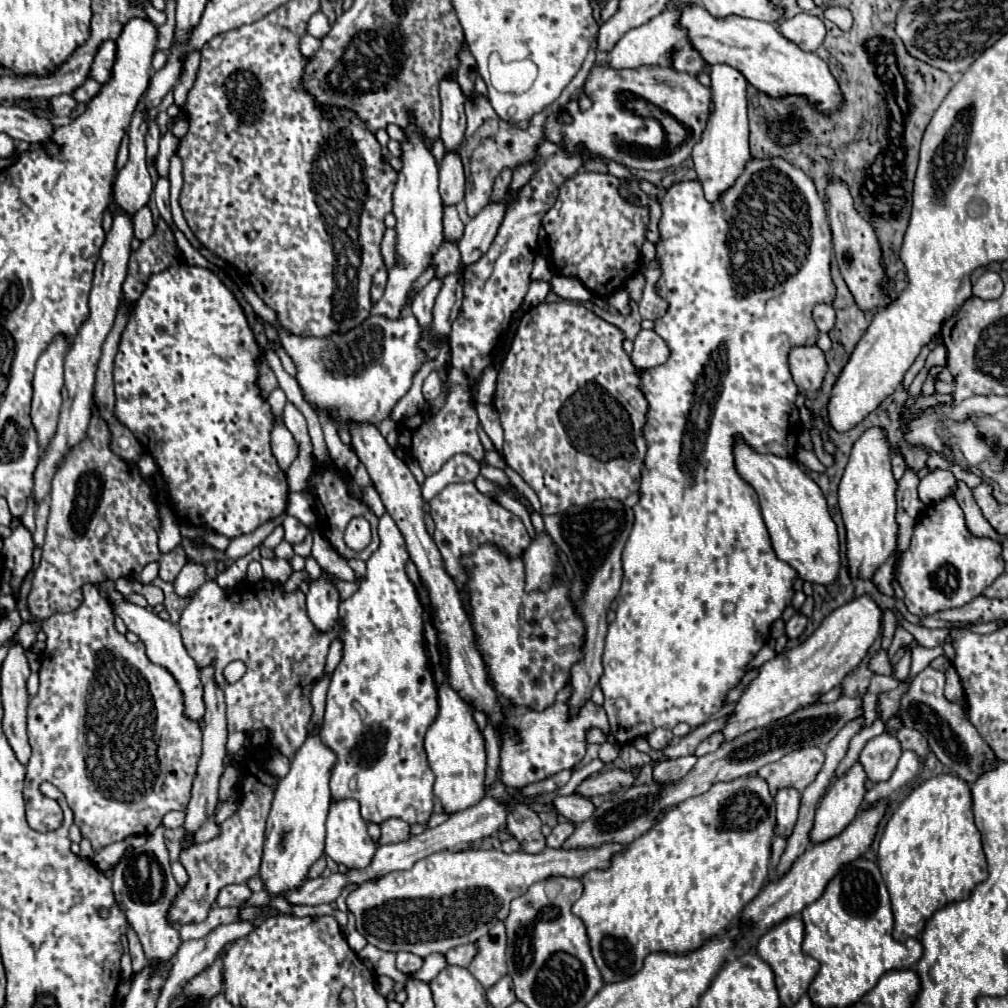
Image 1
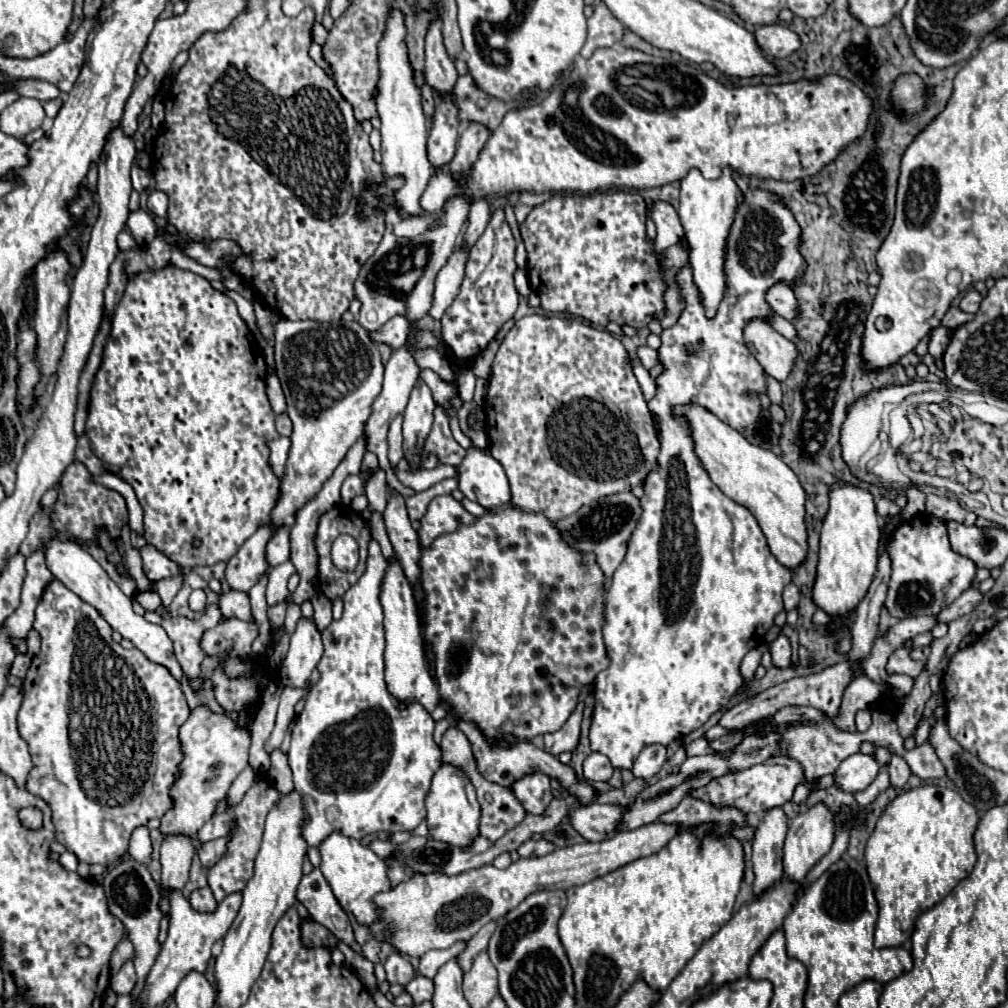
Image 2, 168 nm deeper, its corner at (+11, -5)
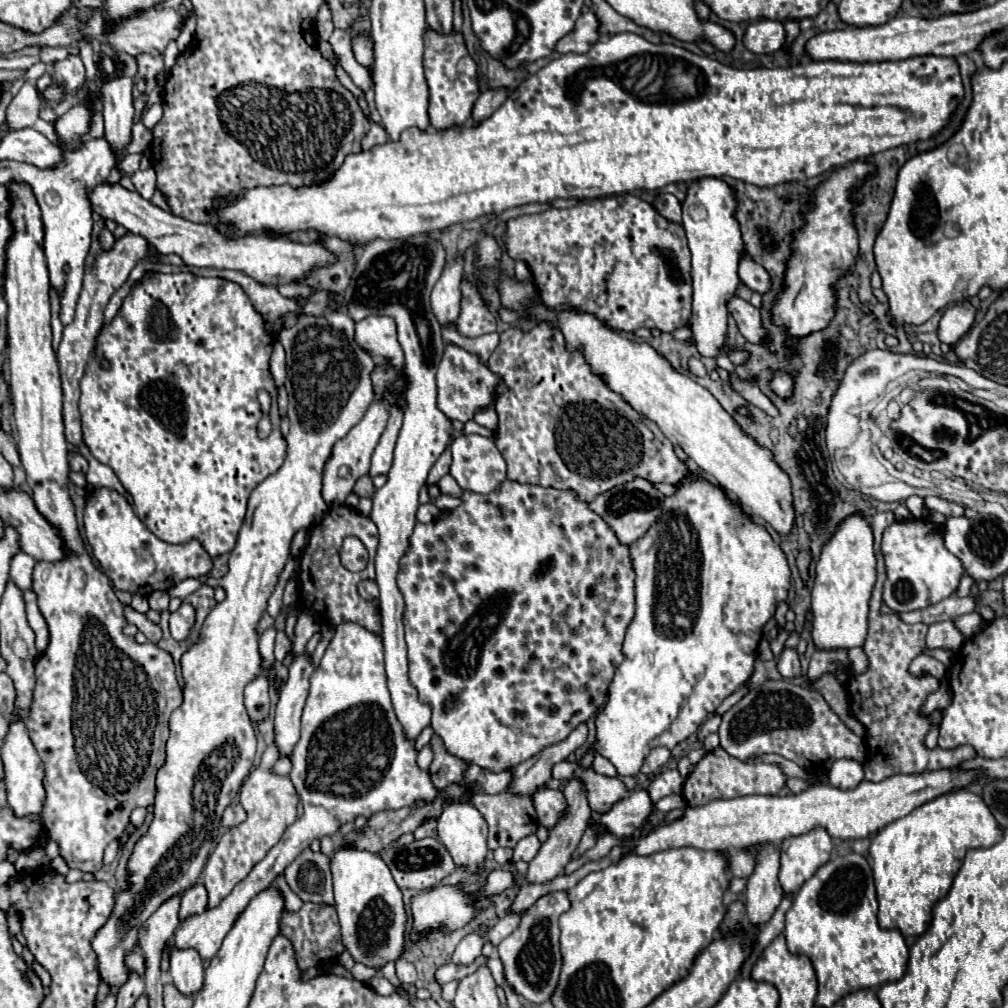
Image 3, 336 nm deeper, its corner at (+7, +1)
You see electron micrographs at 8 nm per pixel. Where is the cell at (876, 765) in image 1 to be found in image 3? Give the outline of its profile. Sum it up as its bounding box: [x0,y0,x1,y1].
[828,758,864,790]

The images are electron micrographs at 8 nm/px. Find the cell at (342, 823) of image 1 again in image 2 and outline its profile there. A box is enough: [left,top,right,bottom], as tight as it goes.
[318,832,390,926]

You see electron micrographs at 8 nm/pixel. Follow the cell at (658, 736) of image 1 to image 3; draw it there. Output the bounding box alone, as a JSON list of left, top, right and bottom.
[642,746,670,774]

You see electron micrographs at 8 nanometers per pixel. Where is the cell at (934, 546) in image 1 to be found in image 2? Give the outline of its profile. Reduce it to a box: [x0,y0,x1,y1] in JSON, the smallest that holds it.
[884,514,976,618]

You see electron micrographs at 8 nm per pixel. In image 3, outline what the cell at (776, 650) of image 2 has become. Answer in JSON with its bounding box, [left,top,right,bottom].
[776,648,800,678]

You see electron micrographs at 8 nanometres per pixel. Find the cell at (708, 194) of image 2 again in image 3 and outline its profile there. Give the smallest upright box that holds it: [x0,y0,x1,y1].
[682,178,744,358]

